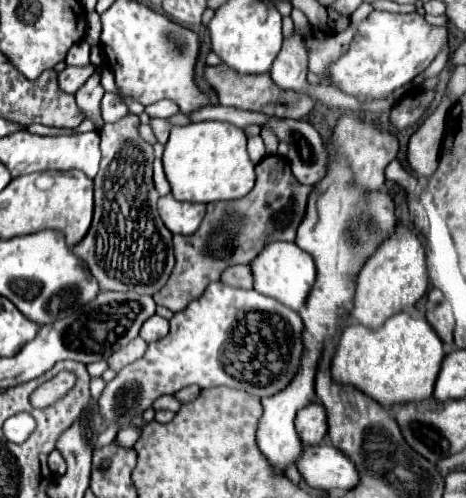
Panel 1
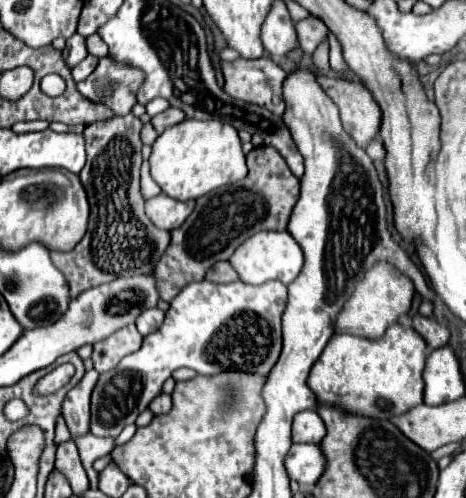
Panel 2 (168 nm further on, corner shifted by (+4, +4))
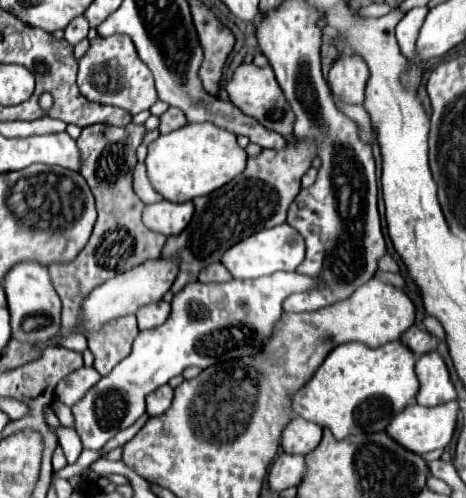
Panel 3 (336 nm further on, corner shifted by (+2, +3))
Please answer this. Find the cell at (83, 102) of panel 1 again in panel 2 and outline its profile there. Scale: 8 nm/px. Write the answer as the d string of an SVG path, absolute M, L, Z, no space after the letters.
M88 54L80 64L76 64L76 66L72 68L72 78L74 78L76 82L84 80L84 76L88 76L88 74L96 68L96 64L98 64L98 58L96 58L94 54Z

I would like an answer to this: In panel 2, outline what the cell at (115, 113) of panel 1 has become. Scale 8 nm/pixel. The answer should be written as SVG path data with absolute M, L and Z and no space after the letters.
M104 56L98 60L94 72L76 86L78 92L88 100L102 102L122 116L128 114L138 102L136 92L142 80L144 76L138 72L138 68L130 68L130 64L114 64L110 56Z

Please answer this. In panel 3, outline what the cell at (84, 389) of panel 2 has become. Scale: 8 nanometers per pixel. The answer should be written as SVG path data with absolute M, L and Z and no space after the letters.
M82 367L70 377L66 377L66 381L60 381L60 385L56 387L56 397L60 403L74 407L76 401L80 401L80 397L84 397L88 389L94 387L100 379L101 375L96 373L94 367Z

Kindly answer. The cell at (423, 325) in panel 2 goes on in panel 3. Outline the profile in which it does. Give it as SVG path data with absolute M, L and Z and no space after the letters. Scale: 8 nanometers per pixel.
M412 325L404 335L402 335L404 345L408 345L416 357L430 353L438 347L438 337L430 335L426 329L418 329L416 325Z

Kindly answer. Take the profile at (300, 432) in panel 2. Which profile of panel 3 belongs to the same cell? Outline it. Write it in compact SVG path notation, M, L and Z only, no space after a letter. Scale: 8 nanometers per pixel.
M294 417L286 429L282 431L282 449L286 453L310 453L322 439L322 427L306 421L302 417Z

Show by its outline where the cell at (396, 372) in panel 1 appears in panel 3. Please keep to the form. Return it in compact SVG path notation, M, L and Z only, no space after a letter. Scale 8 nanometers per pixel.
M400 339L386 343L378 349L372 349L364 343L342 343L340 347L330 351L326 361L312 375L312 379L300 391L296 391L296 401L292 405L294 413L308 421L314 421L322 427L332 429L334 437L340 437L340 439L344 439L352 433L358 433L358 427L362 427L366 433L384 431L386 425L406 405L416 401L420 383L418 383L418 377L414 371L414 363L416 363L416 357L414 357L412 349L408 349L408 345L404 345Z

